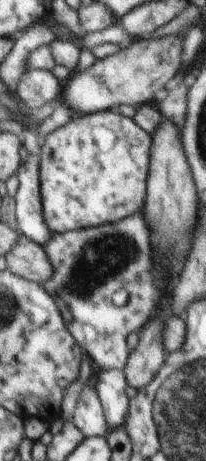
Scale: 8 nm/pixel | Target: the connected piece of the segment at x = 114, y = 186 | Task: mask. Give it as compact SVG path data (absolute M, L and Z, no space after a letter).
M116 111L76 114L65 125L50 132L41 145L39 180L46 226L52 233L112 224L136 214L144 206L152 137L131 118Z

